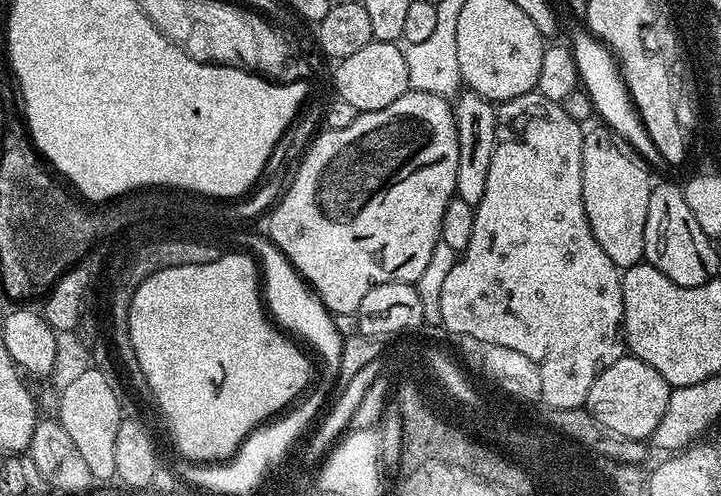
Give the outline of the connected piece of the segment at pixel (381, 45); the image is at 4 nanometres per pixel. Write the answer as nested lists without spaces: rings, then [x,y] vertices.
[[[373,40],[362,46],[350,58],[339,61],[336,68],[336,93],[341,100],[350,102],[357,113],[373,112],[390,106],[390,102],[398,102],[410,89],[404,48],[399,43],[387,40]]]

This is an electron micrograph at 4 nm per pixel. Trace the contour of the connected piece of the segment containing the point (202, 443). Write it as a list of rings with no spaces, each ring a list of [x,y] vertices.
[[[225,251],[223,256],[214,262],[202,262],[201,265],[170,266],[168,269],[162,269],[142,281],[141,285],[134,290],[133,300],[130,302],[130,342],[133,343],[138,365],[140,365],[142,374],[145,375],[146,382],[149,384],[151,399],[156,399],[157,406],[164,411],[177,450],[186,459],[196,460],[195,462],[227,461],[235,455],[240,448],[240,444],[252,431],[265,422],[271,421],[277,414],[283,413],[292,404],[290,403],[291,400],[300,391],[299,396],[309,387],[309,385],[307,386],[308,360],[304,357],[303,350],[298,345],[291,344],[286,338],[288,336],[270,319],[269,313],[262,303],[262,280],[258,275],[257,261],[247,251],[239,251]]]

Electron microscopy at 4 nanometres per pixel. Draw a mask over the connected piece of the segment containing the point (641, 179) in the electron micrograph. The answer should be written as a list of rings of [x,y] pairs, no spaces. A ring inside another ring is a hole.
[[[588,128],[582,142],[582,202],[586,206],[586,218],[590,222],[590,230],[594,238],[598,238],[598,246],[606,250],[606,258],[623,270],[641,263],[644,260],[644,231],[646,230],[646,210],[650,206],[650,194],[654,180],[648,177],[648,164],[634,154],[632,148],[626,146],[611,128]]]

